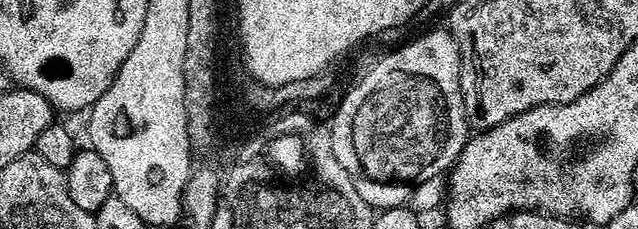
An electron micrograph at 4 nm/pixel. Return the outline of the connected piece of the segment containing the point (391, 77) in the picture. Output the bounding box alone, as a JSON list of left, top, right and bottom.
[330,27,470,210]

